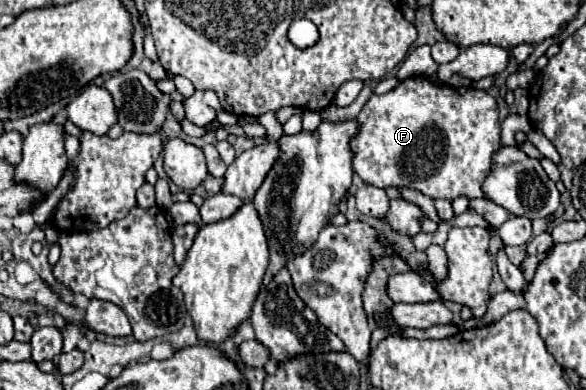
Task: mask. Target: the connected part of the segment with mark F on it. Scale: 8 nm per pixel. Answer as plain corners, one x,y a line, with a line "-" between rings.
409,77
405,81
401,81
393,91
385,93
385,95
371,95
371,99
367,101
367,105
361,109
361,113
357,115
357,121
361,123
361,131
359,135
353,139
353,151
355,151
355,157
353,157
353,171
369,185
375,185
375,187
407,187
407,189
415,189
415,191
421,191
425,197
429,199
447,199
447,201
453,201
457,197
485,197
483,191
481,191
481,185
483,185
483,179
487,177
487,173
491,171
491,155
499,149
501,145
501,137
499,137
499,121
497,121
497,103
495,99
487,93
487,91
481,91
481,89
471,89
471,87
451,87
451,85
435,85
427,79
421,79
421,77

